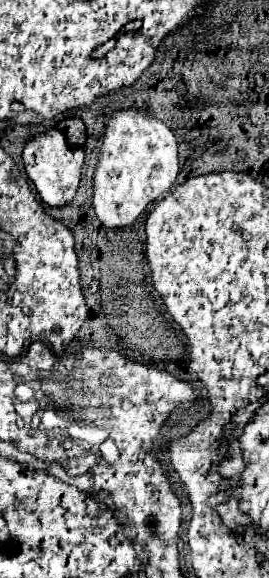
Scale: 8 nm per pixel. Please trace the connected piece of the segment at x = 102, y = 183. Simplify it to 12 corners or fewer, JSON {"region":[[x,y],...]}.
{"region":[[141,108],[113,110],[93,176],[109,230],[169,192],[177,140]]}

